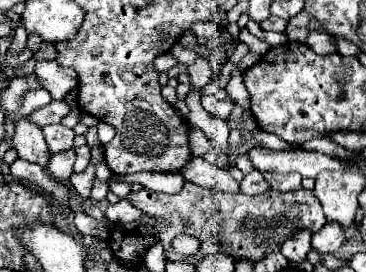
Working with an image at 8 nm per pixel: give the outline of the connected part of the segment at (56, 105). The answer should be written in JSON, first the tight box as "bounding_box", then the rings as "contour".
{"bounding_box":[29,101,71,127],"contour":[[[51,101],[49,105],[33,111],[29,115],[29,119],[33,123],[37,123],[39,127],[43,127],[43,125],[49,125],[49,123],[59,123],[65,115],[69,115],[69,111],[71,111],[71,107],[65,101]]]}

